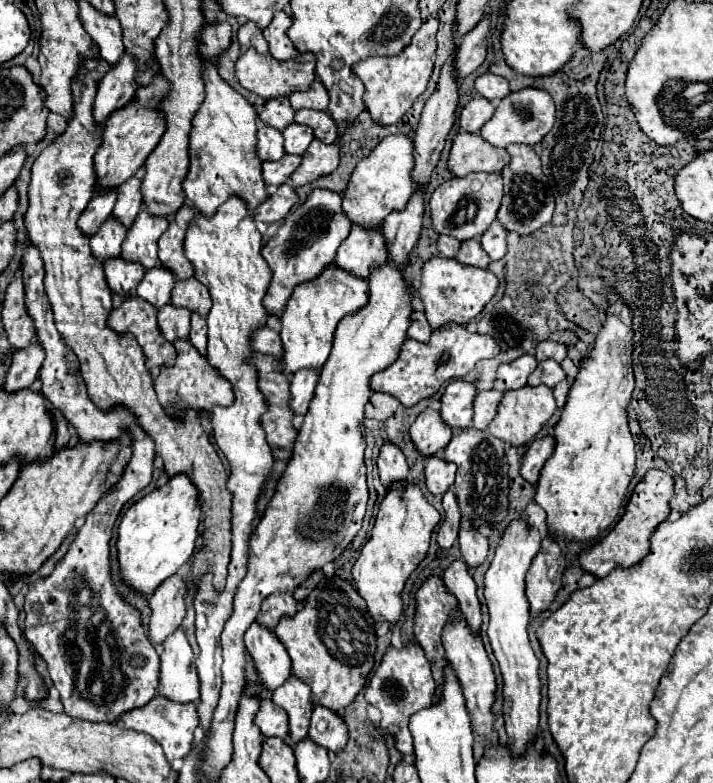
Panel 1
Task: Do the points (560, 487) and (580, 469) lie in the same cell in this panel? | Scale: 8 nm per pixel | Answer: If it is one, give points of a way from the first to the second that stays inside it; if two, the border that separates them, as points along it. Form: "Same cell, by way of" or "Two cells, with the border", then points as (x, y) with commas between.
Same cell, by way of (570, 481)

